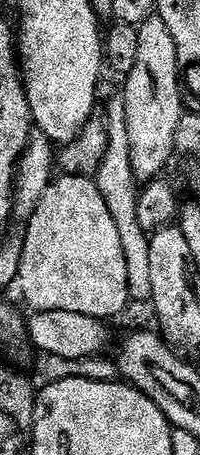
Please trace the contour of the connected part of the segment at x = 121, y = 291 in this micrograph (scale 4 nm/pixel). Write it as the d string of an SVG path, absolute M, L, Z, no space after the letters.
M55 177L25 226L16 286L22 289L22 298L31 306L31 311L39 314L66 312L111 320L124 313L126 305L131 305L128 264L124 260L124 248L120 248L120 232L116 232L112 212L108 212L108 204L104 204L104 196L100 196L100 188L93 177Z

